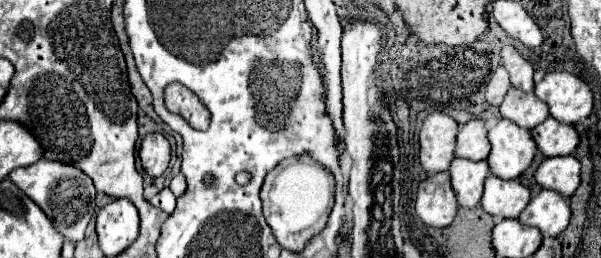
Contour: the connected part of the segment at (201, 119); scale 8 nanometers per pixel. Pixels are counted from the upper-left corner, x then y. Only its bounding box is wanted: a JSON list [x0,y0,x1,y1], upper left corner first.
[165,82,210,130]

